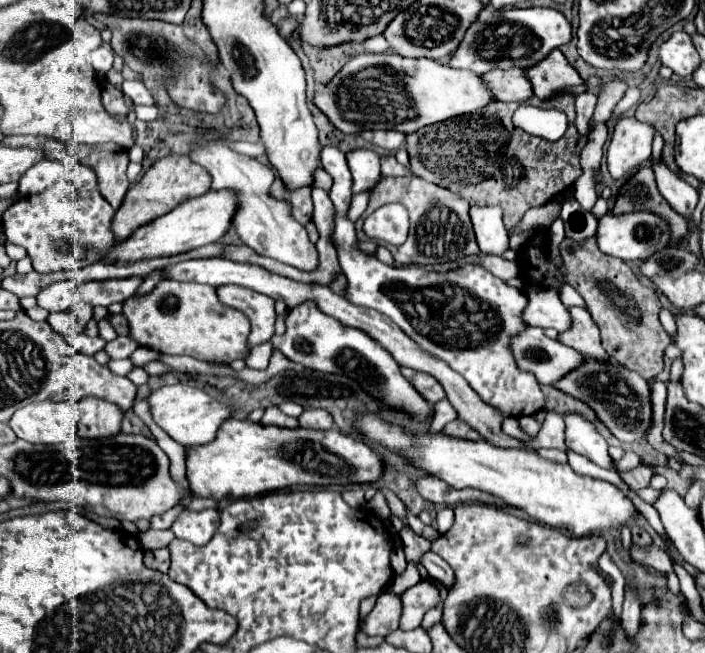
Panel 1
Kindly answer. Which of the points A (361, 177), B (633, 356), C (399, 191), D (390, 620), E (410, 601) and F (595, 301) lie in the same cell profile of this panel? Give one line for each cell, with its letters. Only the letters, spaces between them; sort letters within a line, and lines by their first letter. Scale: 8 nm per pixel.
A
B F
C
D
E

